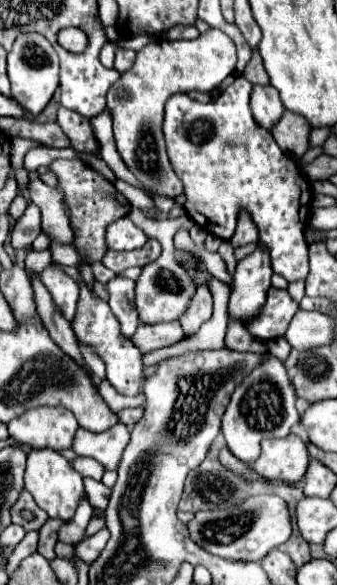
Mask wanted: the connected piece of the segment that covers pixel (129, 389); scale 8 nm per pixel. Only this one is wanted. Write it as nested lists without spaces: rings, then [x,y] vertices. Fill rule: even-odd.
[[[58,265],[68,277],[74,277],[78,281],[78,285],[82,287],[80,289],[80,299],[78,299],[78,305],[76,305],[76,315],[74,315],[74,321],[72,321],[72,329],[78,337],[80,343],[84,345],[90,345],[98,355],[100,359],[104,361],[106,365],[106,379],[122,393],[122,395],[138,395],[140,393],[140,381],[142,381],[142,353],[138,347],[134,347],[134,343],[130,339],[124,339],[120,335],[120,329],[118,329],[118,319],[114,319],[110,306],[106,301],[102,301],[95,293],[92,293],[80,273],[76,271],[76,267],[64,267],[64,265]]]

